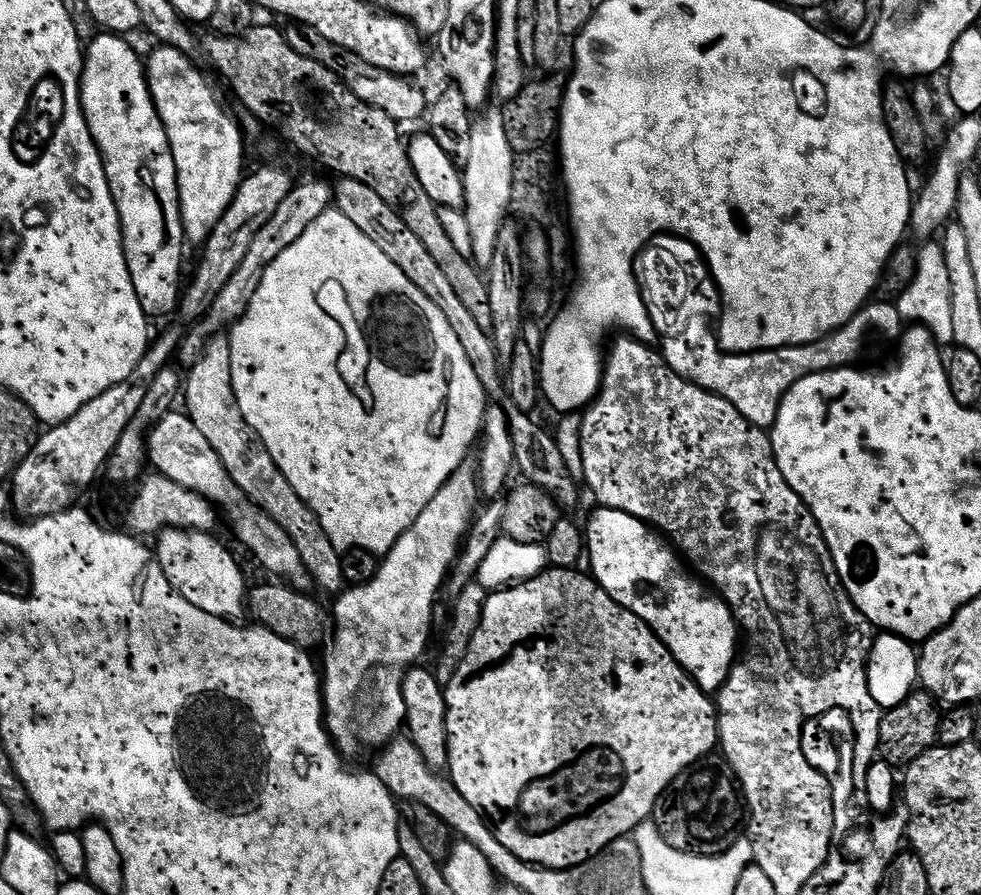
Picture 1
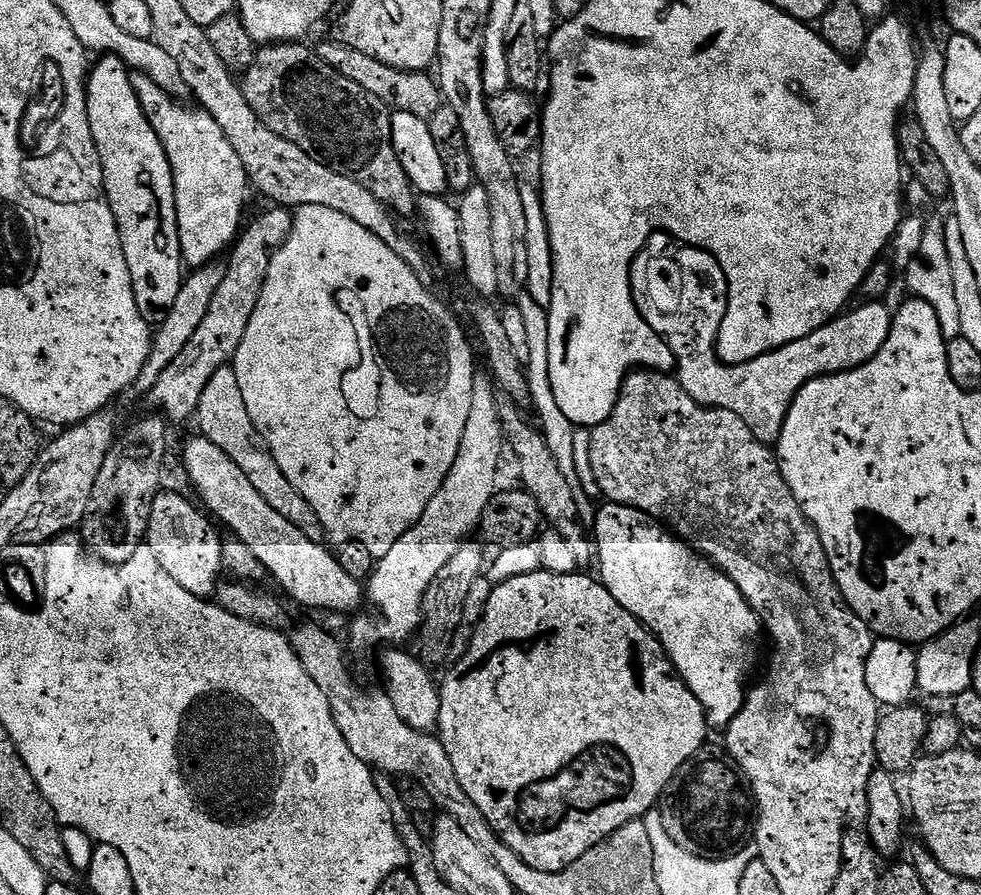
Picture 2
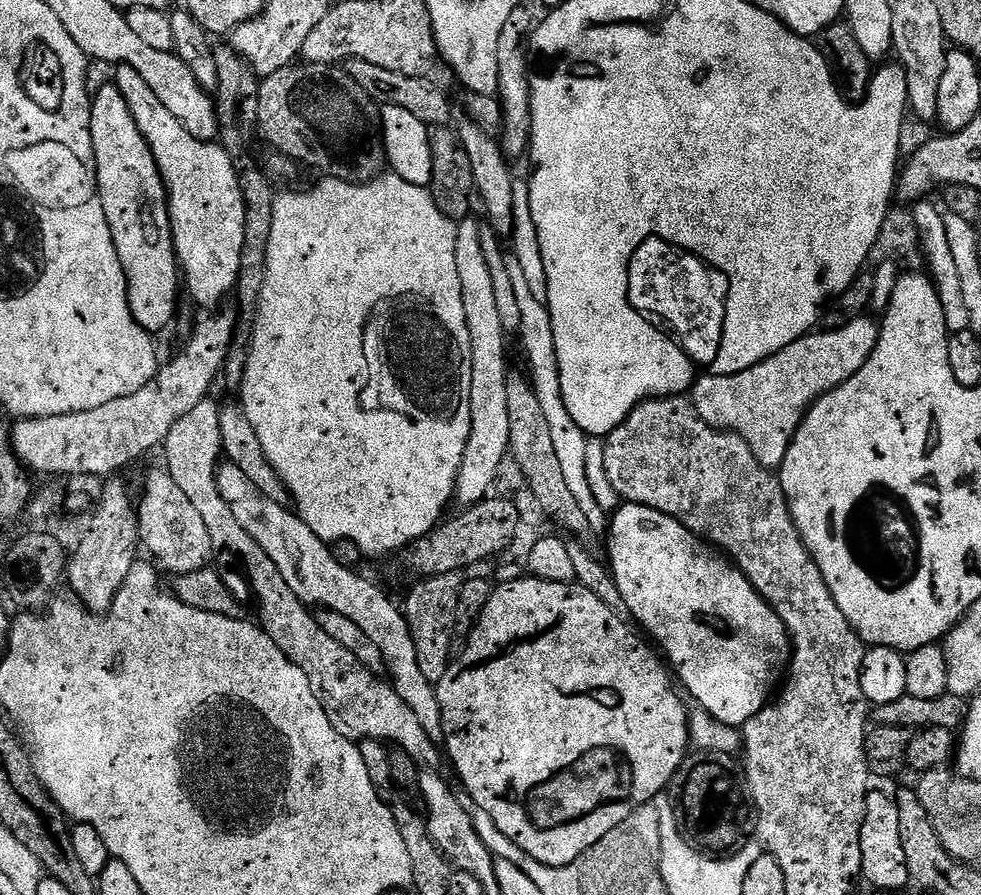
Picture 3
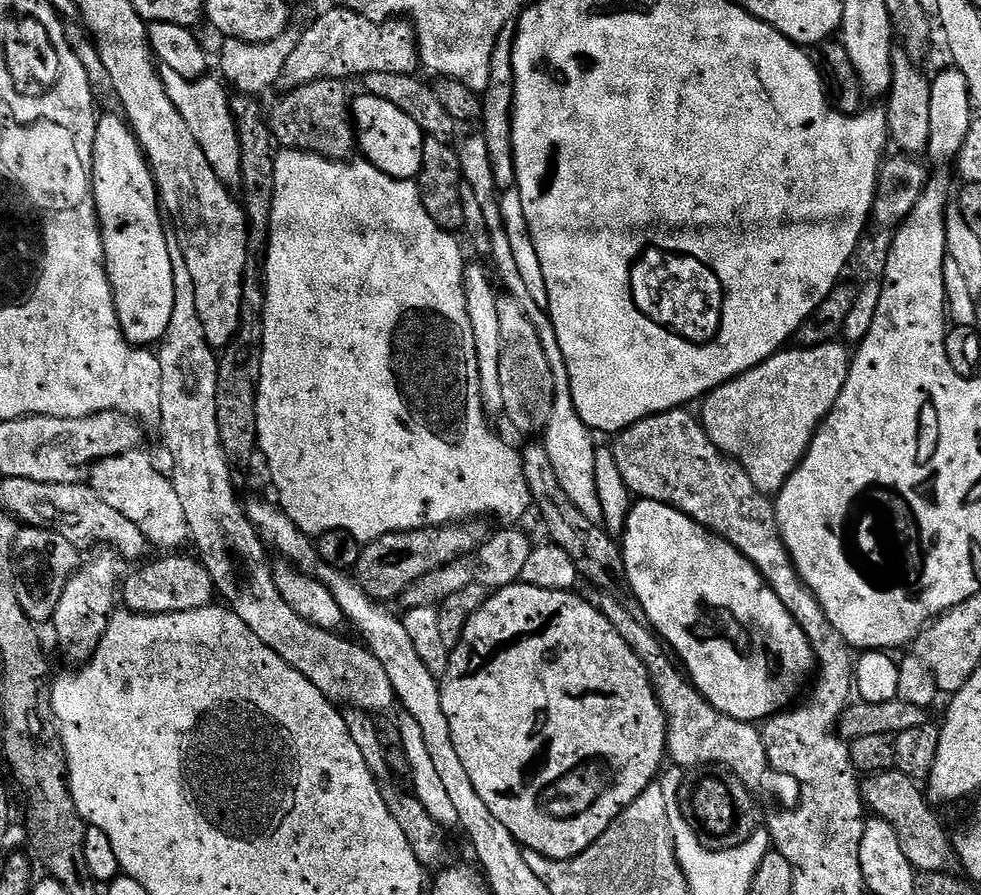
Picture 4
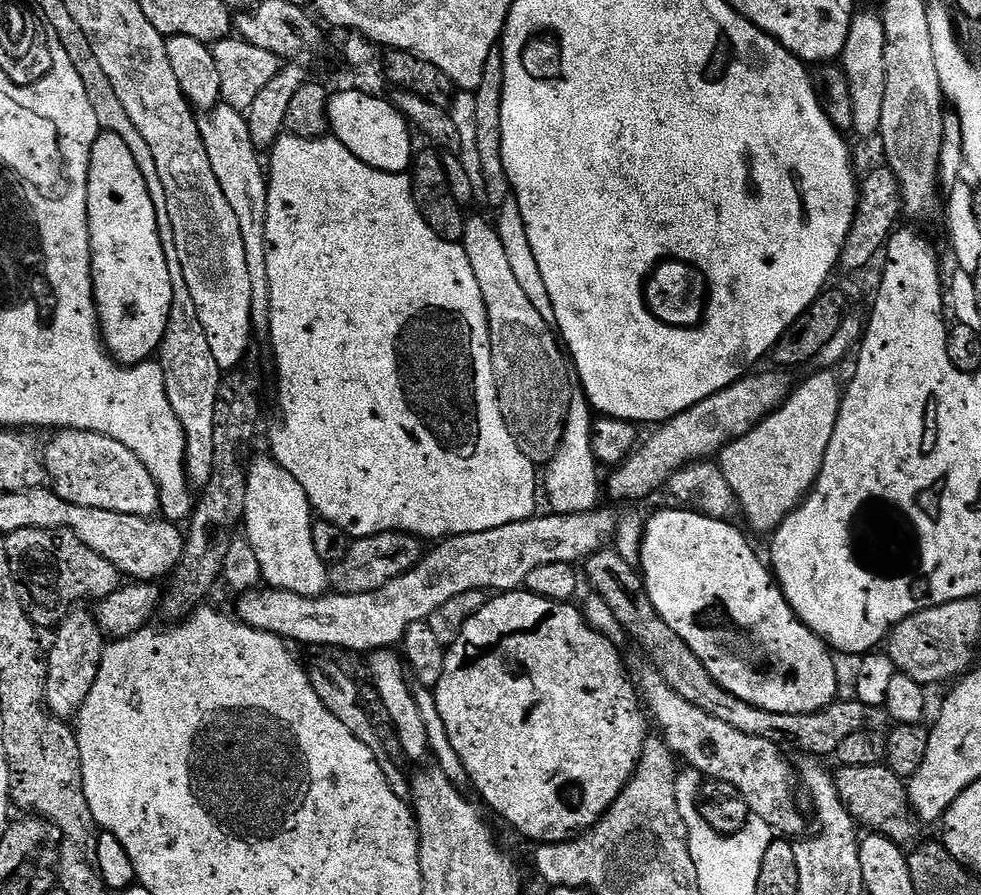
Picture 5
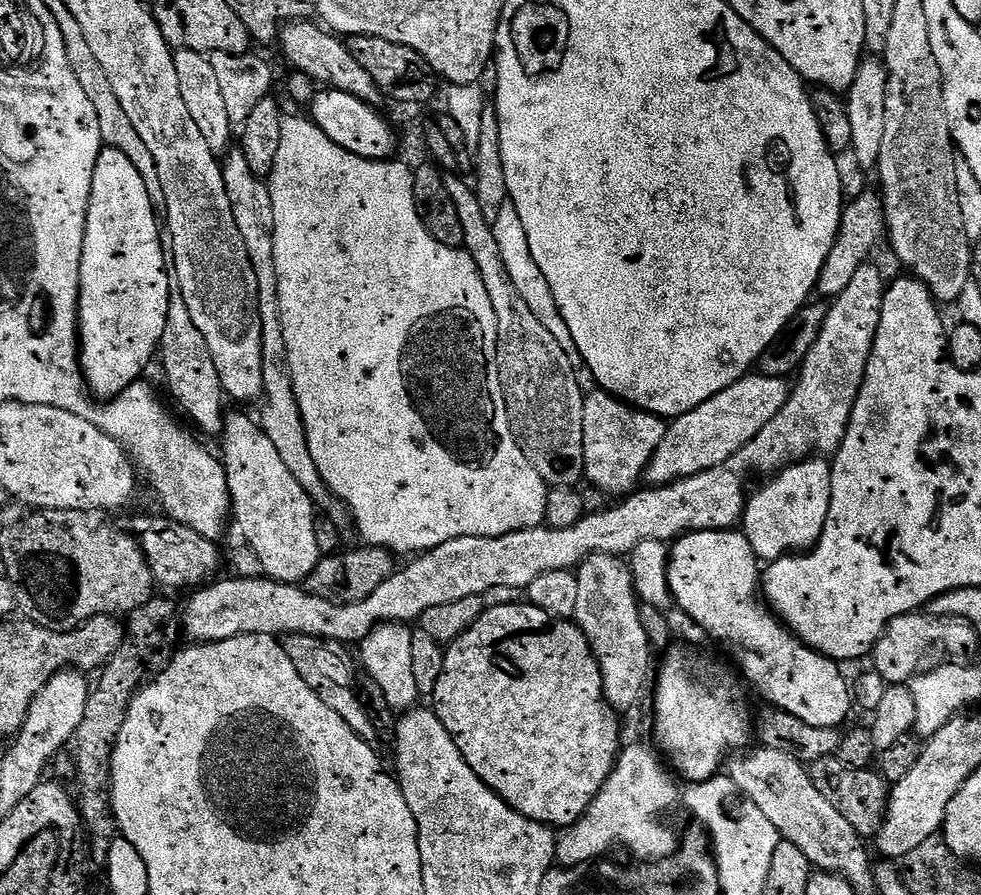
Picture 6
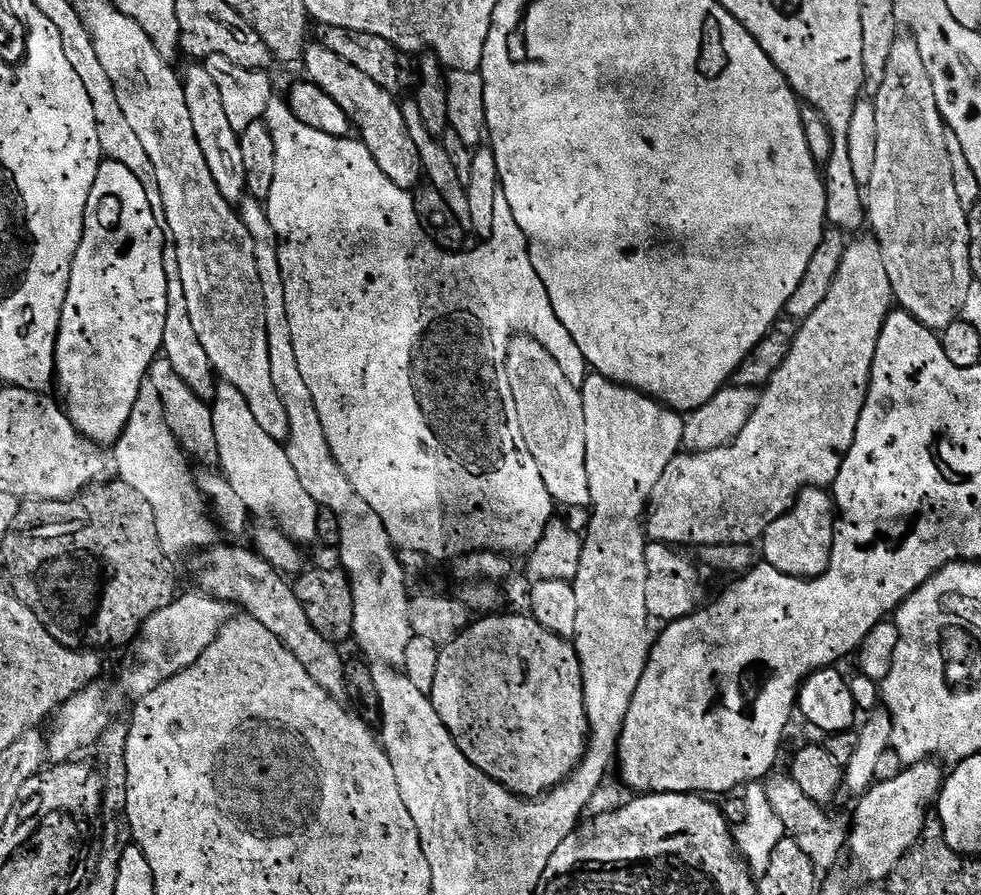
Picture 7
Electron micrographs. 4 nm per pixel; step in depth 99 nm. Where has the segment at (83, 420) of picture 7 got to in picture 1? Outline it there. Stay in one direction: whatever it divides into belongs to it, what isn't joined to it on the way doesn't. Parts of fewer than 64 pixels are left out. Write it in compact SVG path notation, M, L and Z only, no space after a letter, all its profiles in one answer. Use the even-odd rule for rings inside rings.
M100 34L100 37L97 38L96 41L93 42L92 45L87 45L86 51L84 52L84 71L80 77L80 104L84 108L84 117L86 118L86 122L90 126L90 134L94 138L94 142L98 146L98 150L100 151L100 159L104 162L104 169L106 170L106 178L108 179L108 185L110 186L110 194L114 198L114 202L116 203L116 209L118 210L118 214L120 215L120 233L122 234L122 238L124 239L124 253L126 254L126 266L130 270L130 278L134 282L134 290L138 294L138 302L142 302L142 310L145 314L147 314L150 318L156 318L156 316L168 316L171 312L175 313L177 311L178 305L180 303L180 298L182 295L182 280L180 284L180 267L184 264L184 248L186 249L186 241L184 238L184 224L180 221L180 195L178 194L178 186L176 185L176 167L174 166L174 158L172 157L172 151L170 150L170 142L166 138L166 130L162 126L162 118L158 114L158 110L154 106L154 102L152 101L152 95L150 94L150 90L148 89L148 78L146 75L146 64L142 59L140 60L140 56L135 52L134 49L131 48L130 45L127 44L125 37L120 34Z

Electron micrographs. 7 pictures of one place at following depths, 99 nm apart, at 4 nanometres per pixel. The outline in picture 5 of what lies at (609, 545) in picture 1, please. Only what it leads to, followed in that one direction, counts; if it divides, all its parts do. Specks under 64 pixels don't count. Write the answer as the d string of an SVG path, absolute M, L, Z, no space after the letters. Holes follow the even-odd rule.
M672 506L676 508L668 508L665 512L656 512L651 517L647 517L644 526L644 537L641 540L640 562L638 571L643 576L646 590L649 592L650 601L654 604L655 610L662 616L667 626L674 630L678 637L682 638L686 645L690 646L690 650L697 655L702 662L702 666L706 668L706 673L714 682L728 691L734 698L740 698L744 702L748 702L751 706L761 707L762 710L773 711L774 714L804 714L809 715L812 712L820 712L824 708L829 708L835 704L838 699L836 691L840 688L840 680L836 677L836 660L833 649L829 648L824 640L814 634L814 630L807 628L796 616L796 612L786 602L786 598L782 594L779 584L776 583L776 577L770 571L769 565L764 564L756 557L756 552L752 549L752 544L735 528L735 523L727 520L715 520L709 516L705 516L699 510L691 510L692 512L683 512L683 507Z

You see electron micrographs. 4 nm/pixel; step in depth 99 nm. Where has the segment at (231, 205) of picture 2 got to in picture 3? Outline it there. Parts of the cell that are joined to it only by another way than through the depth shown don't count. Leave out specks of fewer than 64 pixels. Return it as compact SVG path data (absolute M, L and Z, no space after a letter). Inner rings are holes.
M125 64L115 69L114 83L116 89L126 98L126 106L130 106L130 114L134 114L134 122L146 138L150 150L154 154L154 162L164 180L164 189L168 191L168 217L172 223L172 241L176 247L176 258L179 271L182 273L182 284L186 296L204 310L216 310L225 303L224 300L233 295L240 277L242 266L242 246L246 238L246 210L242 202L242 190L236 177L236 166L231 156L219 143L199 140L158 102L158 94L146 86L142 74Z

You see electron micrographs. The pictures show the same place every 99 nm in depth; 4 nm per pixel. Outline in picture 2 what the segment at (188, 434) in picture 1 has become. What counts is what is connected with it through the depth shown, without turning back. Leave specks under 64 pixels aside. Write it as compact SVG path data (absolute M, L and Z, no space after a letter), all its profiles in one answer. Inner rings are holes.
M199 434L193 436L184 448L184 468L188 471L189 482L200 495L199 503L221 525L224 523L235 539L250 546L254 558L262 562L273 581L276 579L284 587L290 599L308 608L321 608L324 612L348 612L358 607L360 600L362 604L361 581L350 578L350 574L338 566L335 555L323 543L306 538L298 526L293 526L282 518L282 514L277 514L263 500L262 494L250 486L246 474L242 474L242 470L229 456L222 454L214 442Z

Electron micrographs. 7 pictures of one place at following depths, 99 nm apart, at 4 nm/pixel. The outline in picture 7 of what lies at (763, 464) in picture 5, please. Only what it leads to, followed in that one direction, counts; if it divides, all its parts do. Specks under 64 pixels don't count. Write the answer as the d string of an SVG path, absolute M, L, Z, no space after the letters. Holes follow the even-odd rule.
M807 488L796 499L796 505L764 531L763 563L799 580L813 580L814 577L821 576L830 566L837 519L836 501L831 491Z

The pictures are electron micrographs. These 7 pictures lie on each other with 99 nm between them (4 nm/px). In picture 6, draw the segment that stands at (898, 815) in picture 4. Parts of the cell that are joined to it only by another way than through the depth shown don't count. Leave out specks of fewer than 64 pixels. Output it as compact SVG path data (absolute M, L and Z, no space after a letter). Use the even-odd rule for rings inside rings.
M836 755L818 758L817 761L809 763L807 769L815 788L822 793L822 798L826 798L826 802L830 802L830 806L834 806L834 810L838 810L838 814L842 814L842 818L846 818L846 822L850 822L850 826L854 826L860 836L875 837L880 821L888 810L890 791L879 771L871 767L846 766L846 762L839 760Z

